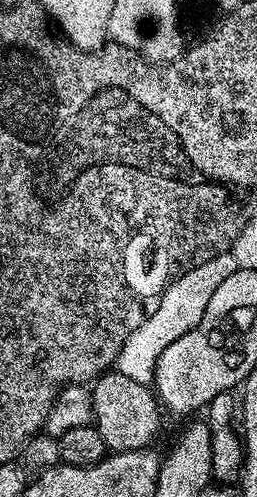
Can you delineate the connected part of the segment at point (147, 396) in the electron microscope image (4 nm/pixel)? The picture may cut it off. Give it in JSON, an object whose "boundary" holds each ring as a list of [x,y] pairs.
{"boundary":[[[116,369],[98,375],[92,384],[91,419],[110,452],[146,450],[161,431],[161,415],[163,408],[150,384],[131,381]]]}

